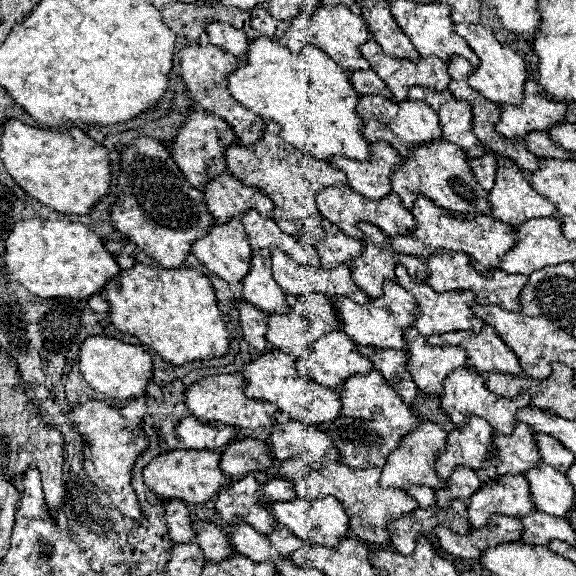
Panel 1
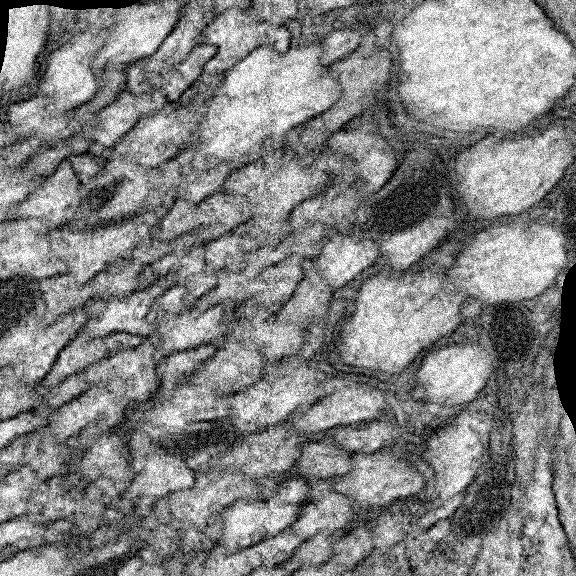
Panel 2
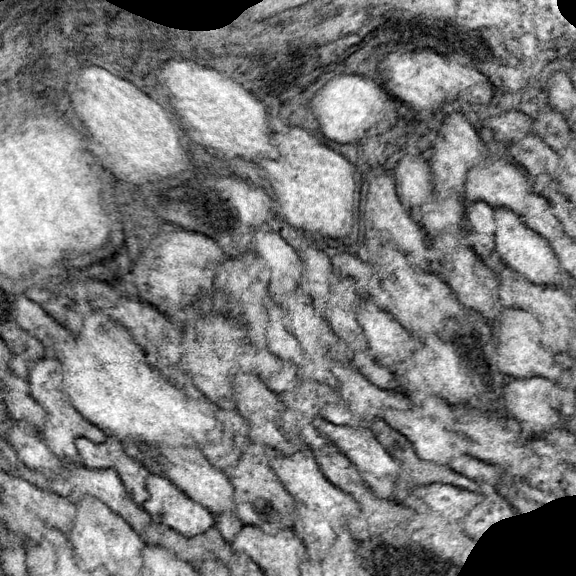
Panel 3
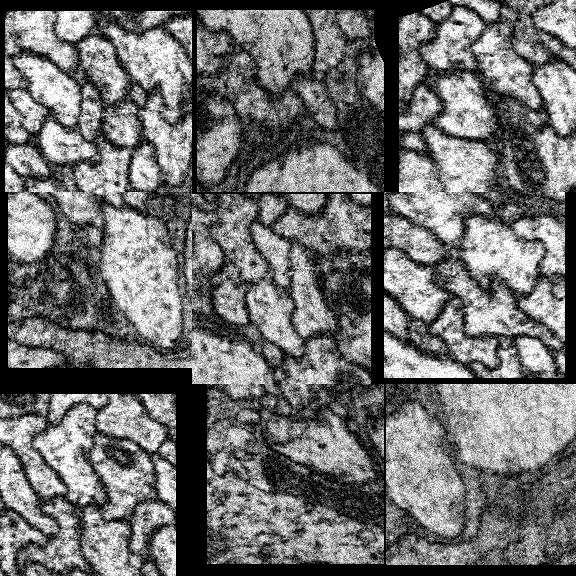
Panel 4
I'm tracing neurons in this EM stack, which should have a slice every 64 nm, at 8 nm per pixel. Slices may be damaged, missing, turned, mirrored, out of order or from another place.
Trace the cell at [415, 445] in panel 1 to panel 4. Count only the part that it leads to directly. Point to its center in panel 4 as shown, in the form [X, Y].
[467, 165]

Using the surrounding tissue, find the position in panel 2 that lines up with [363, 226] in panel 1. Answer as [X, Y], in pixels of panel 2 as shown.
[212, 226]

